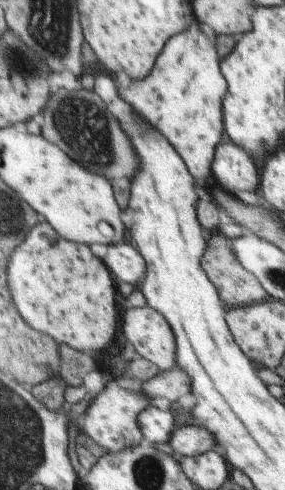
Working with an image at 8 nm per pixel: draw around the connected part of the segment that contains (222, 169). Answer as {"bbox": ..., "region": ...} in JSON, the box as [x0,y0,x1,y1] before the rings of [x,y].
{"bbox":[211,139,258,194],"region":[[[227,139],[217,145],[211,169],[212,183],[218,184],[228,194],[252,192],[258,184],[258,175],[250,156]]]}

